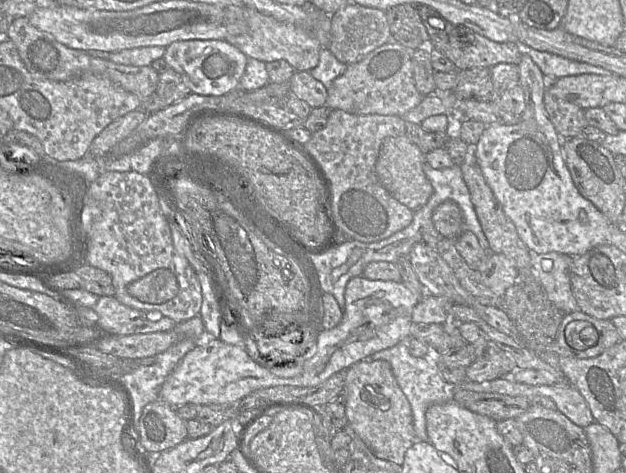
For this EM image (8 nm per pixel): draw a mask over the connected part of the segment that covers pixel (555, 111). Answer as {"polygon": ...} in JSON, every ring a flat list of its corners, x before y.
{"polygon":[[549,87,544,92,544,107,562,140,580,136,581,130,588,125,584,118,584,109,552,95]]}

